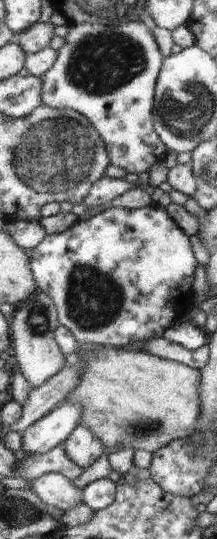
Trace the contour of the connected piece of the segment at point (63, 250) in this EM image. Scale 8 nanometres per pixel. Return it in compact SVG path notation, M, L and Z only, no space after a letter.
M158 204L131 210L109 207L89 220L78 218L71 228L67 228L59 234L46 234L45 238L31 252L31 268L34 269L35 280L38 281L40 292L47 293L47 296L53 300L53 304L57 308L59 325L69 328L80 345L95 344L119 349L127 349L134 343L145 343L151 339L163 337L163 330L173 324L177 312L189 309L191 305L191 280L193 280L195 266L197 266L197 262L195 262L195 256L193 256L193 250L189 244L189 236L173 222L173 218Z

